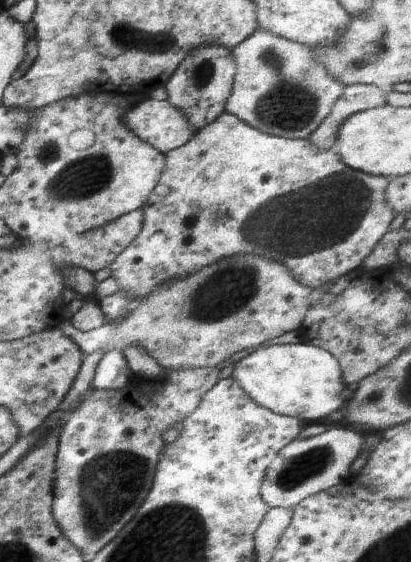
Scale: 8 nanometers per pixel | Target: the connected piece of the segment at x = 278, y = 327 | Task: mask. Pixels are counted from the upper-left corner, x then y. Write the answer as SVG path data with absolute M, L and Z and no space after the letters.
M238 254L232 256L231 258L223 259L223 261L216 262L211 266L206 266L203 270L197 271L195 274L189 275L187 278L182 278L179 280L173 280L172 282L165 282L161 284L155 292L148 294L143 300L138 302L138 305L134 306L134 309L126 315L126 317L121 322L110 323L106 322L102 327L96 328L95 330L90 330L89 332L83 332L76 329L72 324L70 319L64 319L63 323L60 325L61 332L72 338L80 351L84 356L89 353L94 353L100 350L106 353L111 349L123 350L128 347L128 345L136 344L144 347L150 357L156 359L156 361L164 367L165 369L174 368L216 368L222 362L225 362L228 358L231 358L234 353L240 353L240 351L246 351L250 347L256 347L264 341L269 339L274 339L274 337L280 337L284 333L290 333L290 331L298 330L306 317L309 305L307 304L309 289L307 286L298 283L290 274L290 271L284 267L280 262L275 262L274 260L268 259L264 256L259 256L256 254Z

